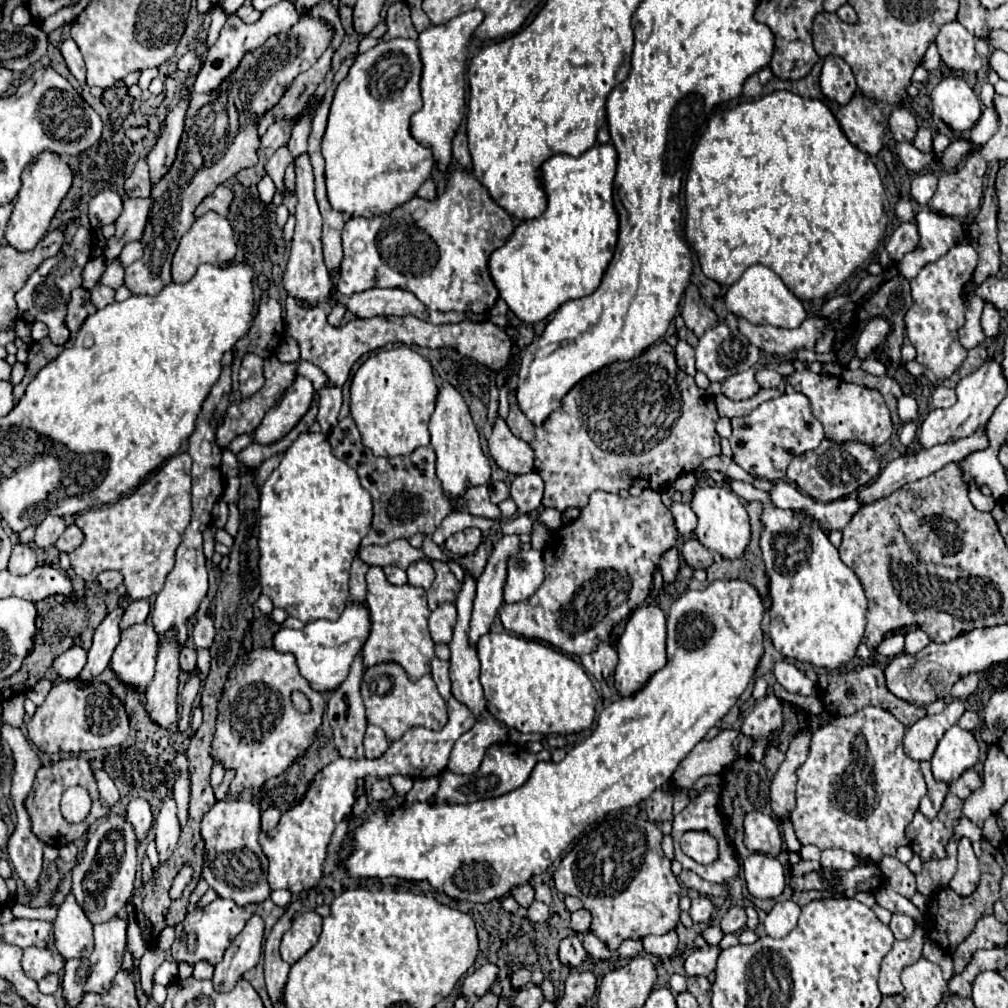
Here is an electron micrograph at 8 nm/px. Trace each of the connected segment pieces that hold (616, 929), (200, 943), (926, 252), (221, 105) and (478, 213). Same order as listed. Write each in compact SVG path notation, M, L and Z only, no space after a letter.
M623 812L621 816L609 816L595 826L595 832L587 832L571 848L569 854L557 866L553 880L555 888L563 894L577 896L583 908L591 912L591 932L609 948L617 950L623 940L641 940L649 934L667 934L679 924L679 892L681 886L671 872L671 860L661 850L661 830L657 824Z
M217 898L213 900L209 906L205 906L203 910L197 908L195 912L189 912L185 916L185 920L175 928L177 930L177 938L173 942L171 954L177 962L187 962L187 964L197 964L201 960L209 962L209 964L217 964L223 958L223 952L227 950L227 946L231 944L231 940L243 930L245 922L249 920L251 914L261 914L261 918L267 920L267 932L273 928L273 924L283 916L285 908L275 906L271 900L259 902L259 904L247 904L247 906L237 906L233 904L233 900L223 900Z
M921 210L915 220L919 226L919 246L913 252L907 252L899 262L899 272L909 280L913 280L925 264L935 262L947 254L965 236L963 226L949 216Z
M303 14L291 30L271 36L265 46L247 52L239 66L215 90L207 94L191 92L177 160L153 188L155 204L141 240L145 254L125 268L125 286L131 294L157 296L167 284L171 284L171 258L181 236L195 222L195 208L219 184L235 176L239 170L257 164L257 150L261 144L257 134L259 120L281 100L289 84L303 70L309 70L315 64L331 44L331 38L333 26L323 18Z
M455 168L451 170L445 192L431 202L415 196L407 204L395 208L391 214L377 216L373 220L349 218L345 222L345 258L341 264L337 290L343 294L353 294L369 288L399 288L413 292L429 310L485 314L499 298L499 292L487 270L487 260L491 252L505 242L513 228L511 216L489 196L487 188L467 170Z

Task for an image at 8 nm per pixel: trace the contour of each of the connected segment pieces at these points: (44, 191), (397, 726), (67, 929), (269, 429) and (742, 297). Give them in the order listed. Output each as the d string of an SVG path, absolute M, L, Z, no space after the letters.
M41 152L23 172L21 172L21 190L17 194L13 214L9 218L7 230L5 230L5 242L15 246L21 252L33 250L37 242L45 236L51 218L55 216L61 200L69 192L73 182L73 172L67 166L67 162L55 154L55 152Z
M393 662L377 664L365 670L361 696L367 710L367 722L383 728L389 742L399 740L407 730L417 726L429 728L429 730L441 730L447 724L445 700L439 696L433 678L425 676L425 678L419 678L417 682L411 682L405 670Z
M67 896L65 902L59 906L53 928L55 948L65 960L85 958L93 952L93 926L89 924L85 912L77 908L73 896Z
M297 376L293 386L289 386L281 400L265 414L263 422L253 432L253 440L259 444L273 444L281 440L309 410L313 394L313 384L303 376Z
M761 264L747 268L745 274L729 288L725 296L725 306L737 318L745 318L751 324L771 324L777 328L797 328L807 318L801 300L789 292L789 288L771 268Z

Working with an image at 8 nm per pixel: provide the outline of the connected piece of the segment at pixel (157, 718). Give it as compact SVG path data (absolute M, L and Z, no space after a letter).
M167 632L165 642L159 646L157 668L153 682L149 684L145 696L145 712L151 722L161 728L169 728L177 722L177 684L179 684L179 644L175 642L175 632Z

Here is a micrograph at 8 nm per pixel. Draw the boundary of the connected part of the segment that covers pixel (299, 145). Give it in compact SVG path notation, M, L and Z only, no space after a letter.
M305 112L293 126L293 134L291 134L291 140L289 140L289 150L295 156L299 156L301 152L305 152L305 144L307 144L307 138L309 138L309 132L311 132L311 118L313 114L311 112Z

